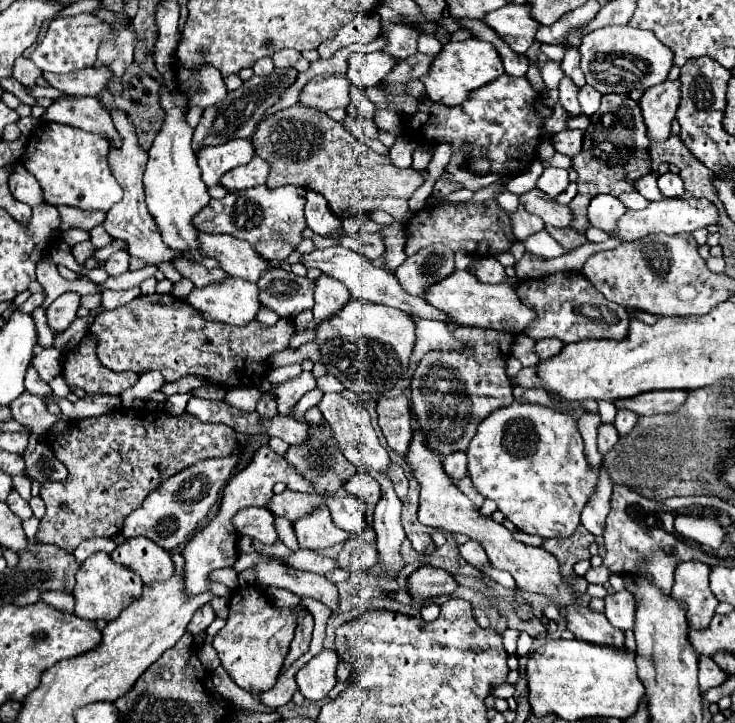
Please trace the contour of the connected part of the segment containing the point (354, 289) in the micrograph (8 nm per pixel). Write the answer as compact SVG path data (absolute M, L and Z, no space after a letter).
M331 246L331 248L325 248L325 250L313 250L309 254L303 254L301 260L299 260L303 266L307 268L319 268L321 272L341 280L345 286L349 286L351 294L355 298L363 298L363 300L369 300L369 302L379 302L379 304L385 304L385 306L393 306L393 308L399 308L399 310L405 310L407 314L413 314L413 316L421 316L421 318L431 318L431 320L443 320L443 322L449 322L445 318L445 314L441 314L439 310L435 310L433 306L429 306L423 298L419 296L411 296L407 294L397 278L393 274L389 274L387 270L383 268L375 268L365 256L361 256L359 252L353 252L349 248L343 248L343 246Z

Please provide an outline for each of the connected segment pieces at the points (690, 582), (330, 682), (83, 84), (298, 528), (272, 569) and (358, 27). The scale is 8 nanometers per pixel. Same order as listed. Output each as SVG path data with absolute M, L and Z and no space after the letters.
M681 562L675 570L673 598L683 600L687 604L687 624L689 628L703 630L709 626L717 598L709 588L709 566L701 562Z
M333 650L319 652L305 668L297 672L297 686L299 692L307 700L323 700L327 698L329 690L335 686L335 668L339 664L339 656Z
M105 66L89 70L73 70L73 74L43 74L43 78L53 86L71 96L97 96L113 78L113 72Z
M321 504L313 512L305 514L297 522L293 522L293 530L299 540L299 548L307 550L321 550L329 548L337 542L345 542L349 534L333 524L333 518L329 514L329 508Z
M265 556L265 560L255 566L255 570L257 570L257 582L267 588L277 586L277 588L291 590L293 594L297 594L301 598L309 596L313 600L323 602L331 612L335 612L339 606L339 596L337 596L335 584L329 582L321 574L293 570L281 562L269 560L269 556Z
M371 12L365 16L355 16L355 20L341 26L341 30L333 38L325 40L317 48L317 52L321 58L331 58L339 48L351 46L355 42L367 44L367 42L375 40L379 34L381 34L381 16L377 12Z

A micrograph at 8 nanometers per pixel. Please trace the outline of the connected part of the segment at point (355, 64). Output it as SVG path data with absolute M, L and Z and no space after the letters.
M371 52L371 54L353 54L349 58L349 70L347 78L359 86L377 86L399 62L395 58L389 58L389 54L383 52Z

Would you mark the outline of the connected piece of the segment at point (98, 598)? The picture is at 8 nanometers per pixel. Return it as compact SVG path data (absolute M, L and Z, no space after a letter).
M97 552L91 554L81 568L75 574L77 584L73 590L75 598L75 614L81 616L83 620L115 620L123 608L127 608L135 598L139 598L143 590L143 582L137 572L129 570L127 566L121 566L111 560L109 554Z

